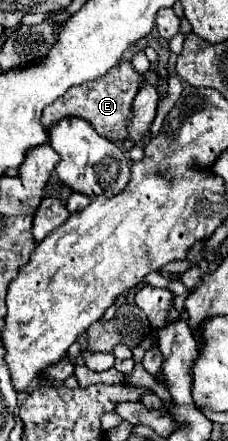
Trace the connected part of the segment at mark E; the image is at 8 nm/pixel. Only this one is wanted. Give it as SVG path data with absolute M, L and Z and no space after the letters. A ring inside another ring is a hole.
M121 60L103 76L103 80L91 80L91 84L79 84L79 88L71 88L71 92L65 92L55 100L55 104L47 106L47 112L43 112L43 128L51 128L57 120L63 120L67 116L83 118L93 124L95 132L99 136L111 140L111 142L123 142L127 140L127 120L131 120L131 100L135 98L135 92L139 92L139 84L143 84L145 76L141 76L131 60Z

